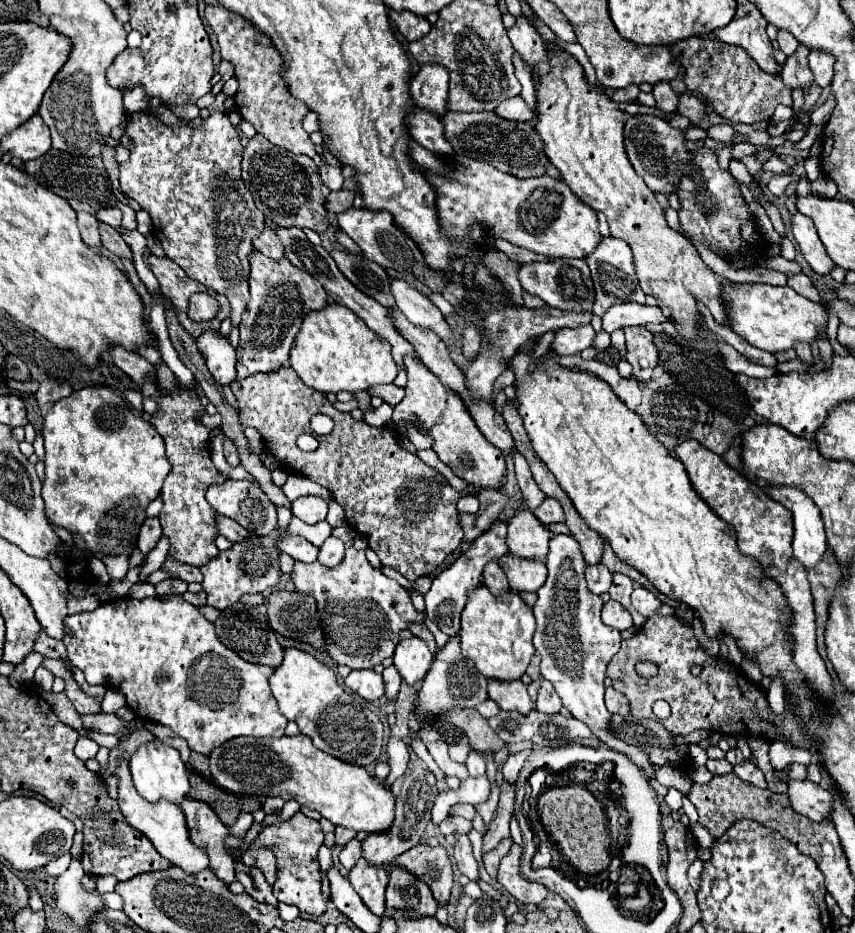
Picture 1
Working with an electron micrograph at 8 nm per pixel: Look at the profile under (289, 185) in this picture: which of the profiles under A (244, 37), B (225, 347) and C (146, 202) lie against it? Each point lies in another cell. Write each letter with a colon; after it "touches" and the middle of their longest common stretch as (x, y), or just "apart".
A: touches (285, 148)
B: apart
C: touches (249, 190)

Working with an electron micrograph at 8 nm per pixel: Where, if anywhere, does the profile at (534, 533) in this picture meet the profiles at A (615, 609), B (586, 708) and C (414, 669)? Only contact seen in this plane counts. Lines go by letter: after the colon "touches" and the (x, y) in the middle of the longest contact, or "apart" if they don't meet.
A: apart
B: touches (548, 549)
C: apart

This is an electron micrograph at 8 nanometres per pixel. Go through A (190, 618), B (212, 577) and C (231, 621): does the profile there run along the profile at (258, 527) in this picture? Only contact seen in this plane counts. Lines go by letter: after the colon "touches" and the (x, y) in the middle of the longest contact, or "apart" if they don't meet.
A: apart
B: touches (263, 535)
C: apart

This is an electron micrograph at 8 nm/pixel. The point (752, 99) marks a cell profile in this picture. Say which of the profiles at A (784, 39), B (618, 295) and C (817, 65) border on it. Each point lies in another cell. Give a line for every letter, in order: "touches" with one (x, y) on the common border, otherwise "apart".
A: apart
B: apart
C: apart

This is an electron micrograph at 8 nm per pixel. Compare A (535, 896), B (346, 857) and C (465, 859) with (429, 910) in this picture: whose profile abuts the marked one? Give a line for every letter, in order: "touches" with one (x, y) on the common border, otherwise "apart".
A: apart
B: apart
C: apart

